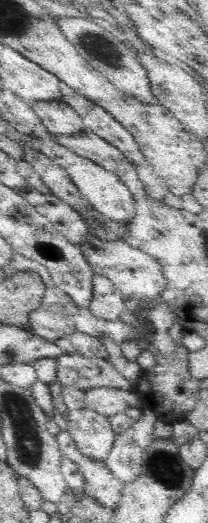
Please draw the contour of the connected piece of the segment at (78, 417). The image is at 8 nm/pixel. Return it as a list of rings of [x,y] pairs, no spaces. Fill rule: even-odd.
[[[88,408],[69,410],[67,423],[77,449],[90,458],[104,461],[116,436],[108,417]]]

